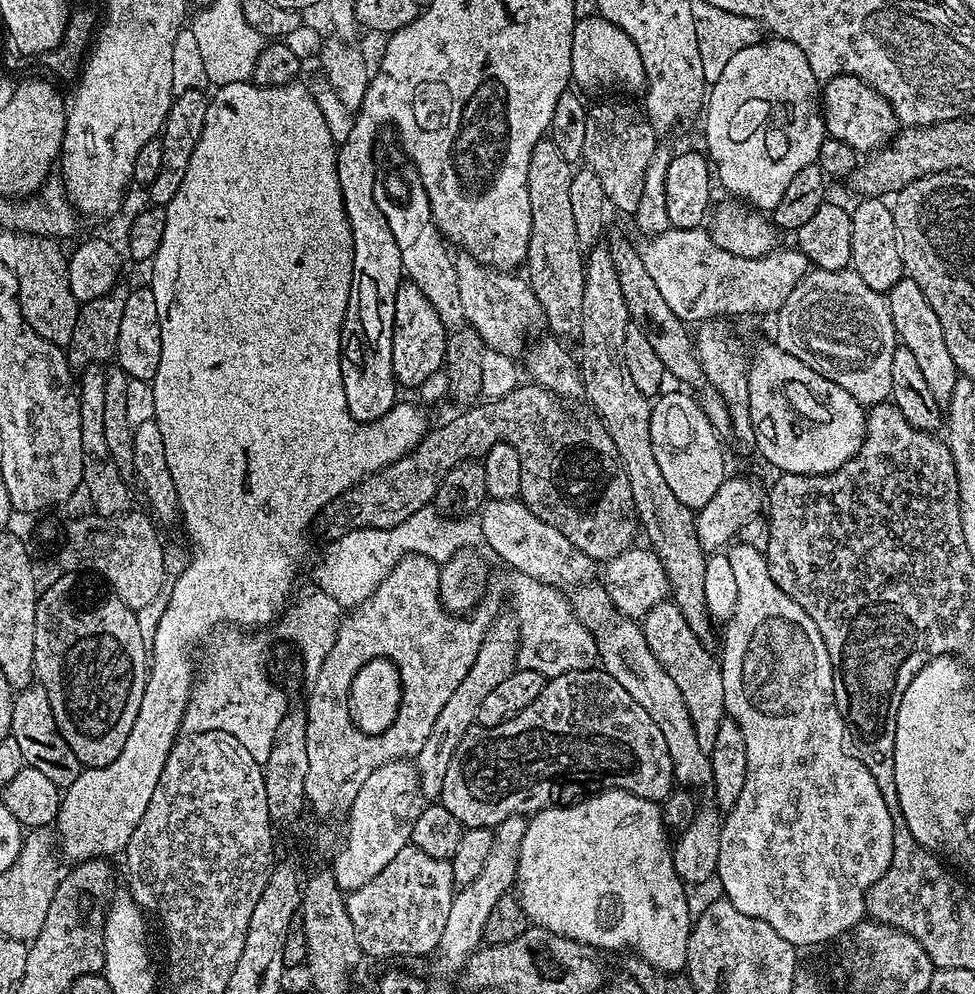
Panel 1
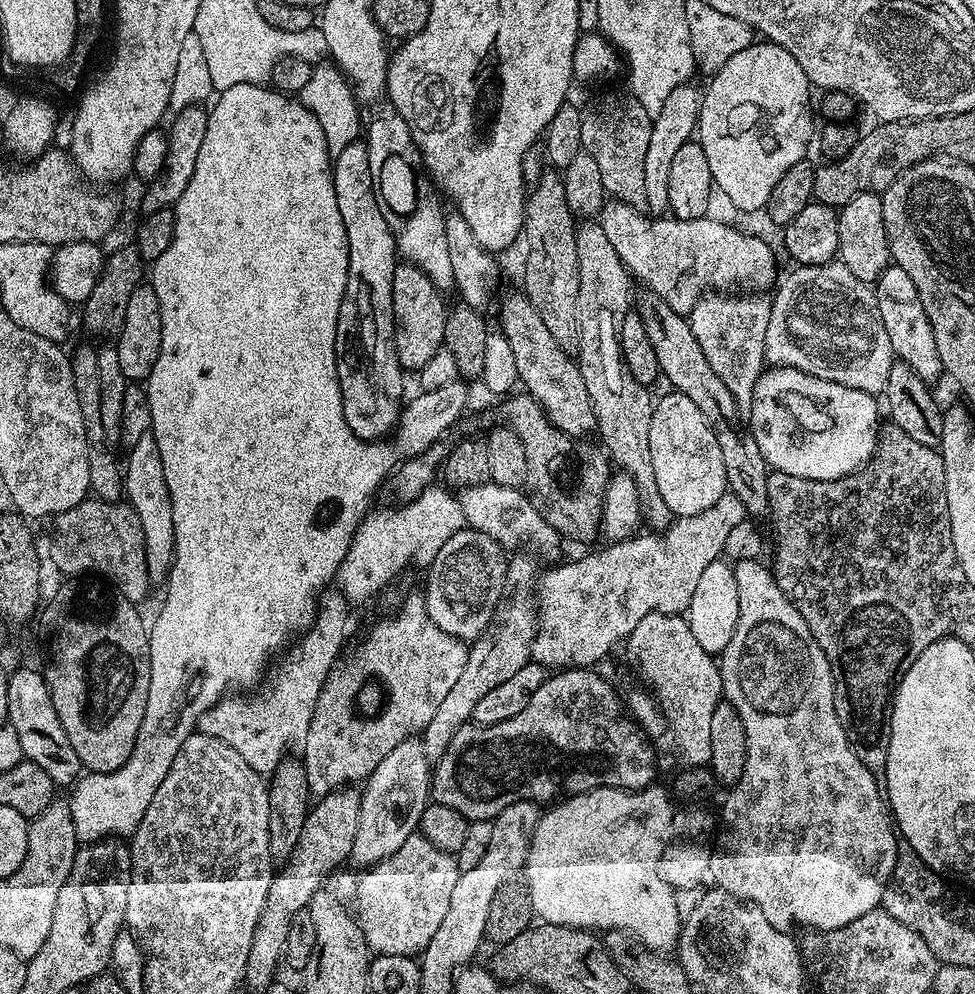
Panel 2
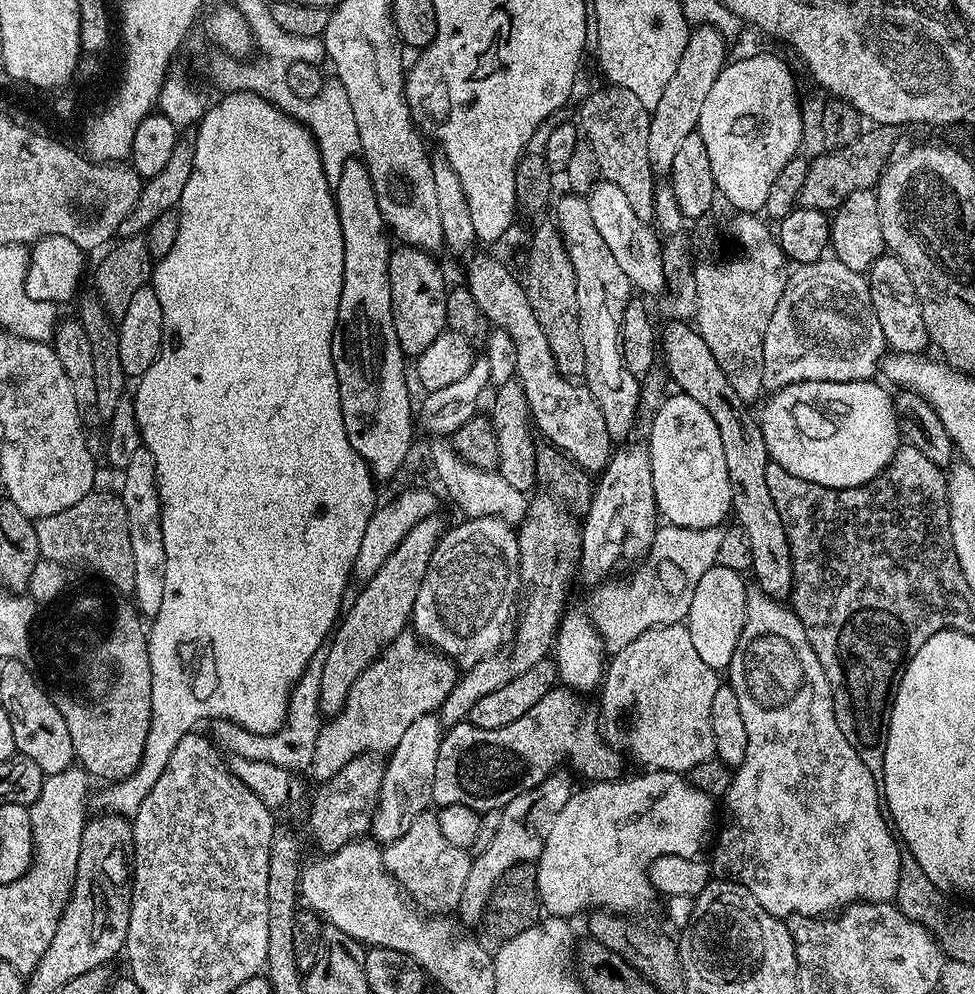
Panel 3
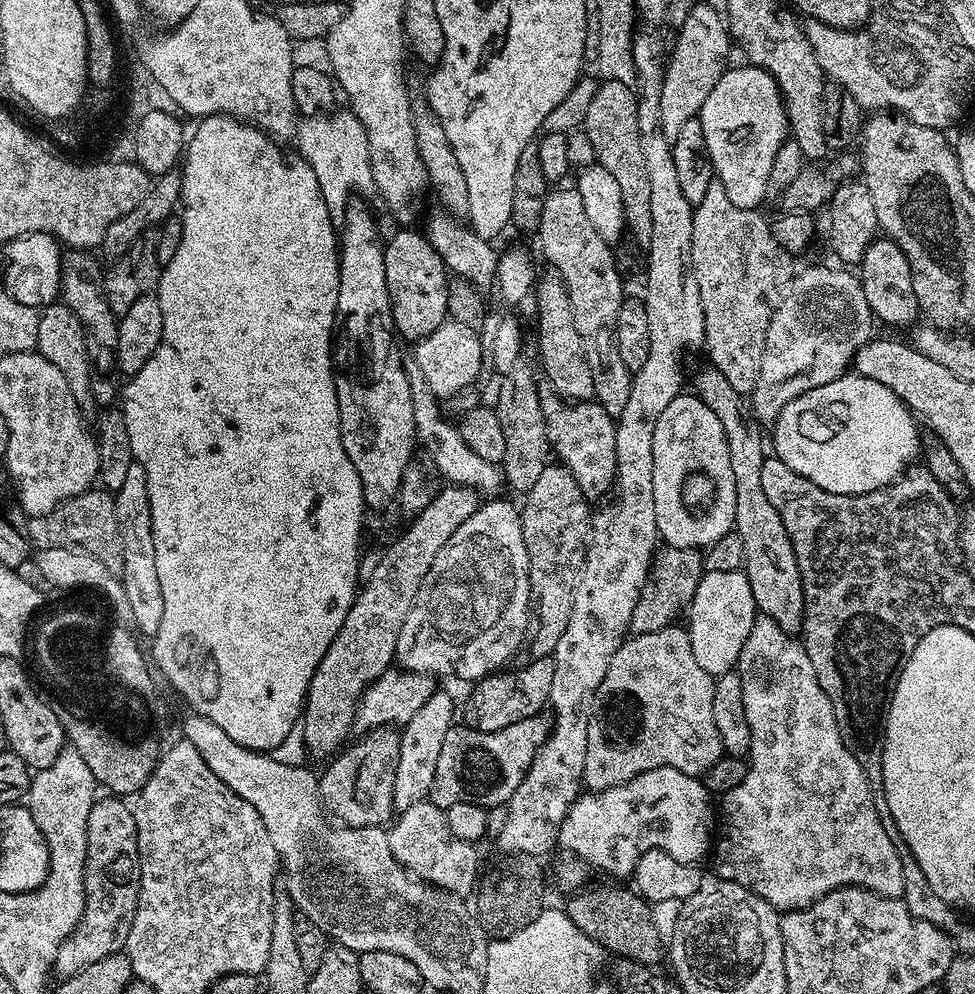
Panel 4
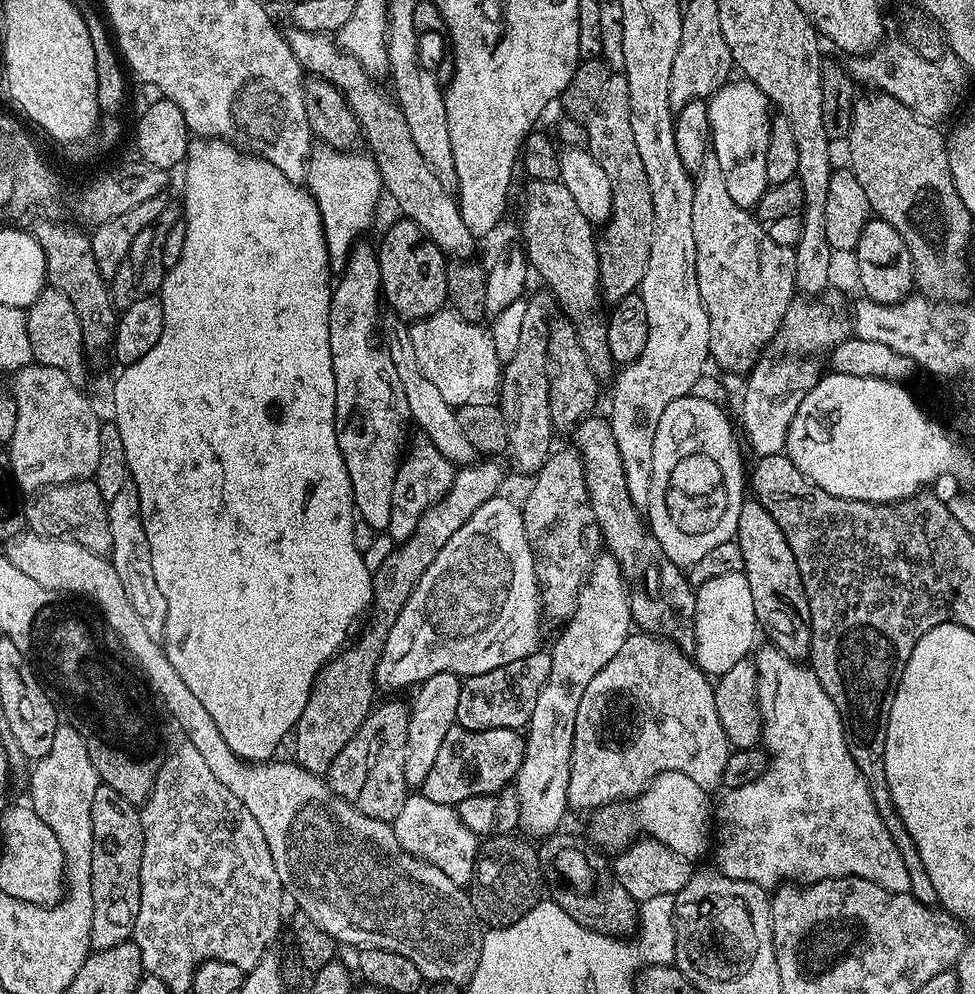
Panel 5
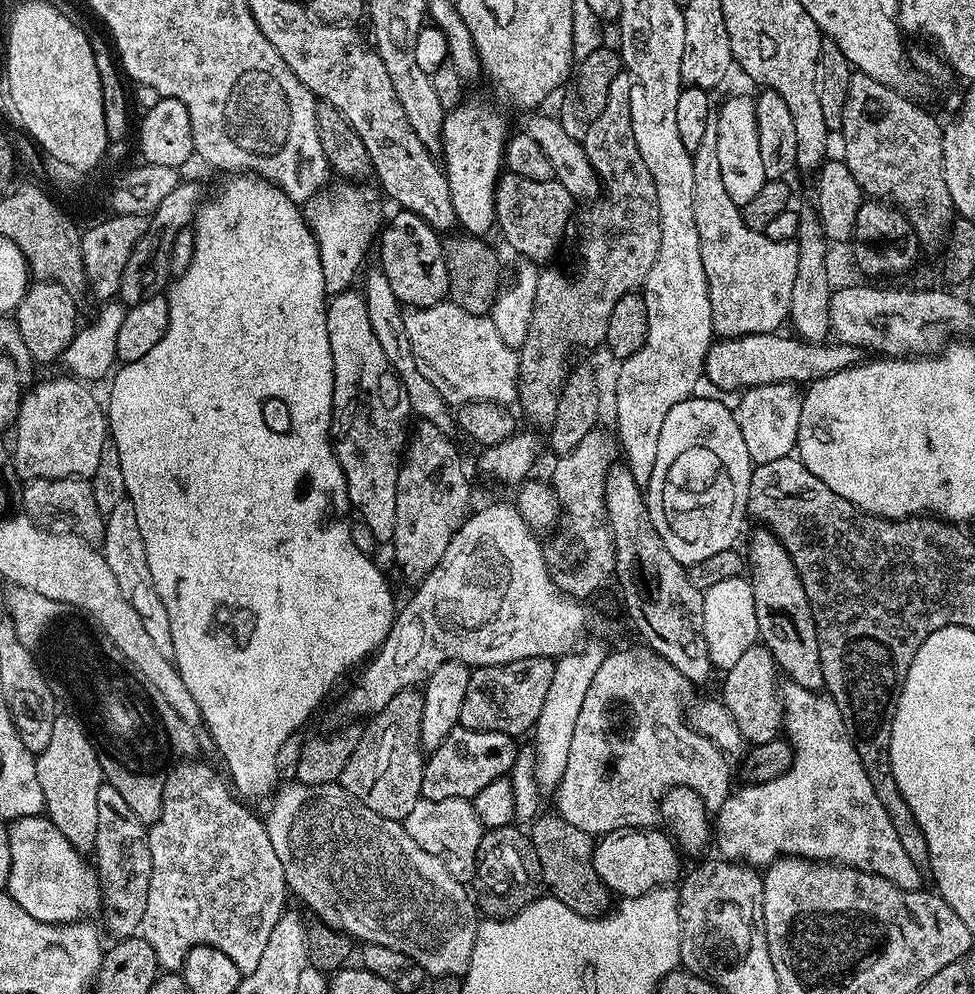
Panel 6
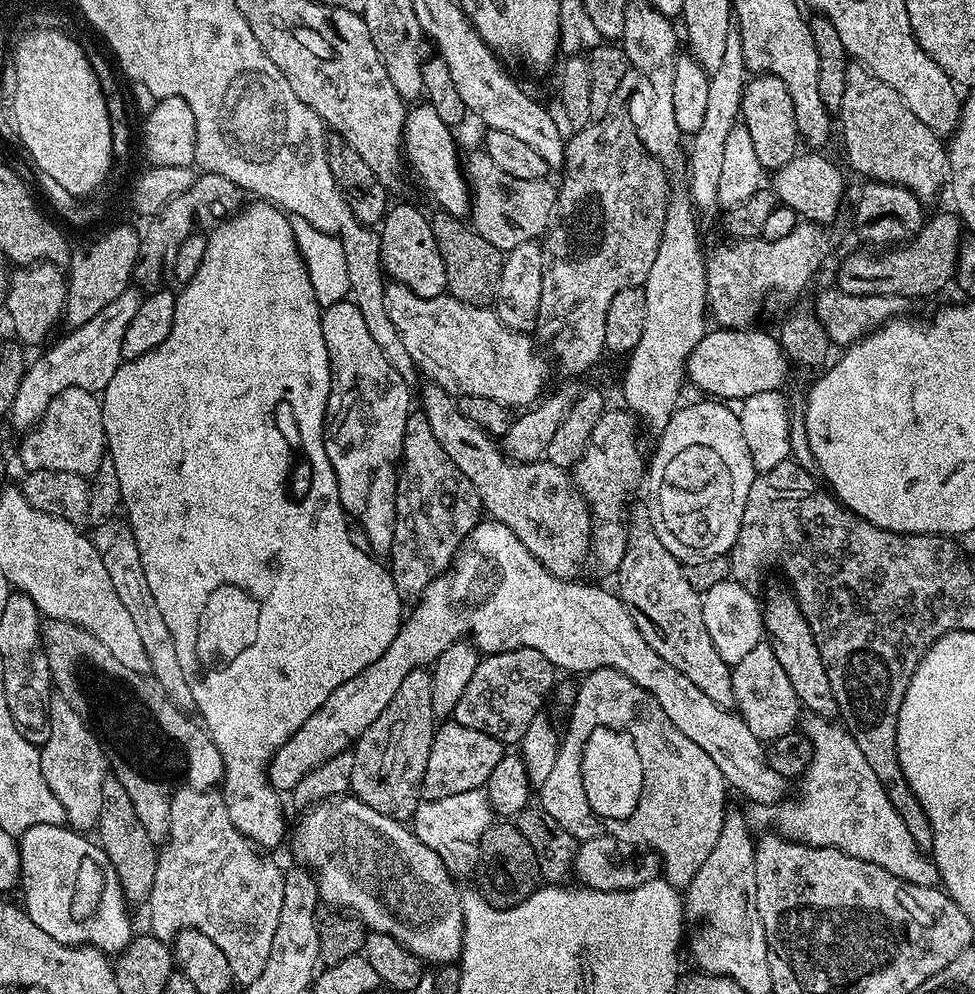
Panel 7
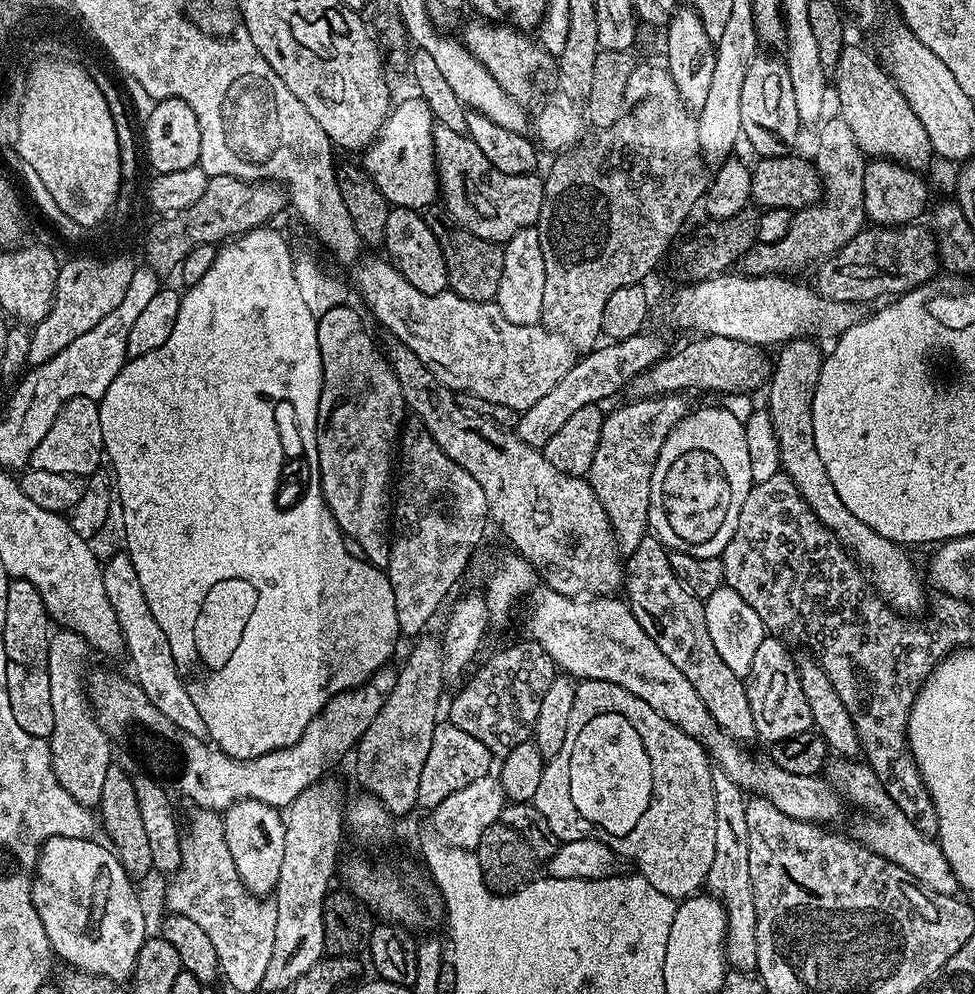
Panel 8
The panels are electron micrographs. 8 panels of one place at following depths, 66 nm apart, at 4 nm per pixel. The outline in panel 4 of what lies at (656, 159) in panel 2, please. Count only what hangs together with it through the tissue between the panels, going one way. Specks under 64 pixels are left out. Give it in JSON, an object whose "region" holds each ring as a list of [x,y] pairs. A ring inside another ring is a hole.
{"region":[[[708,4],[694,5],[680,24],[676,45],[673,48],[671,45],[664,65],[664,81],[660,83],[660,129],[670,142],[678,138],[678,130],[682,130],[686,122],[699,117],[702,102],[706,102],[718,78],[730,67],[728,26],[725,17],[717,12]]]}

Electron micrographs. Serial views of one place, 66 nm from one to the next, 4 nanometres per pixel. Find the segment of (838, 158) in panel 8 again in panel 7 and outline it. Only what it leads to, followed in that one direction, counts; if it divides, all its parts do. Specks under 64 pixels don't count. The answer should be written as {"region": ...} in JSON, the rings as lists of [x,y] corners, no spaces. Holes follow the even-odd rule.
{"region":[[[813,222],[797,223],[794,230],[790,230],[790,234],[786,234],[786,238],[778,238],[777,240],[765,240],[757,238],[754,240],[732,240],[728,244],[720,244],[713,252],[709,251],[706,256],[706,263],[708,266],[708,302],[710,305],[711,319],[716,319],[715,322],[722,328],[746,328],[757,323],[756,319],[760,316],[760,307],[764,304],[764,299],[771,294],[772,288],[781,288],[784,292],[800,292],[812,280],[812,275],[820,268],[820,263],[827,258],[832,252],[832,236],[828,233],[827,227],[821,226]]]}

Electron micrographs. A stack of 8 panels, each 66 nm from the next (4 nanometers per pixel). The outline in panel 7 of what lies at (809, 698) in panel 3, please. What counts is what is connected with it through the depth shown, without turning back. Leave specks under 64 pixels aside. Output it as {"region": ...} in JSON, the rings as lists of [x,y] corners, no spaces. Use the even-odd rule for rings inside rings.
{"region":[[[815,714],[809,715],[802,724],[803,731],[812,743],[812,761],[804,771],[800,784],[800,796],[785,798],[778,804],[751,805],[751,819],[760,824],[773,824],[775,831],[787,840],[797,840],[799,844],[809,844],[815,848],[837,848],[854,858],[862,858],[862,862],[874,862],[874,866],[882,866],[882,870],[890,870],[894,878],[902,878],[914,886],[935,888],[940,884],[940,871],[930,858],[918,846],[914,846],[914,838],[910,838],[910,830],[898,810],[890,802],[882,782],[878,782],[878,774],[874,774],[862,750],[858,750],[858,742],[835,719]]]}

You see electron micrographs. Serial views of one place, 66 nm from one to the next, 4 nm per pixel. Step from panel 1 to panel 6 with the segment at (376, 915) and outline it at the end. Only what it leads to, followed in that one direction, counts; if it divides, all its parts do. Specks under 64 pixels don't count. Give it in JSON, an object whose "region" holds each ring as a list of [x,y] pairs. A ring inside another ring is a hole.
{"region":[[[421,798],[414,803],[414,808],[403,820],[406,834],[422,846],[422,850],[430,850],[458,878],[461,884],[468,886],[476,878],[476,855],[480,849],[482,825],[478,814],[472,808],[471,800],[462,798],[446,798],[445,800],[425,800]]]}

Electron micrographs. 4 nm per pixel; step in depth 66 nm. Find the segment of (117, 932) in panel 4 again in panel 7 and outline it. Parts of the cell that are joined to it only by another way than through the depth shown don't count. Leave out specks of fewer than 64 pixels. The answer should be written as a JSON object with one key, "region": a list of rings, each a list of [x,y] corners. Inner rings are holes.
{"region":[[[111,774],[102,782],[102,814],[98,825],[99,832],[98,843],[110,858],[118,874],[125,901],[132,906],[143,905],[154,886],[158,848],[152,843],[150,834],[146,834],[142,822],[138,822],[138,814],[134,814],[134,805],[130,803],[130,797],[126,795],[122,782],[118,782],[118,778]]]}

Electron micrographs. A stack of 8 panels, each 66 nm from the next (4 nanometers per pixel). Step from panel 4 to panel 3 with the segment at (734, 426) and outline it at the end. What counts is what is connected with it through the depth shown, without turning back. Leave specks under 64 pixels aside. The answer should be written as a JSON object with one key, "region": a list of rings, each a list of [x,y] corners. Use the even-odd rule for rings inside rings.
{"region":[[[686,322],[676,323],[680,324],[672,324],[662,332],[662,364],[664,362],[668,367],[667,379],[671,383],[673,380],[683,395],[694,398],[694,402],[699,402],[706,414],[714,418],[714,426],[718,426],[718,435],[722,438],[726,474],[730,474],[731,515],[736,516],[735,523],[750,542],[750,572],[756,575],[755,587],[767,596],[783,601],[792,590],[792,555],[790,542],[786,538],[786,526],[782,526],[782,517],[766,486],[766,466],[770,463],[770,457],[757,417],[748,413],[751,412],[749,405],[744,404],[731,388],[726,374],[722,374],[722,366],[718,366],[714,354],[710,354],[710,346],[702,342],[695,327]]]}

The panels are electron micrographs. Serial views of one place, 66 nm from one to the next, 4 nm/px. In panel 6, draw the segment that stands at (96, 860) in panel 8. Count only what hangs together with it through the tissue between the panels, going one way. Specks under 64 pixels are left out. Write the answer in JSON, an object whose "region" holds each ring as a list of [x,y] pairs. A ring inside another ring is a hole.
{"region":[[[47,815],[18,818],[8,824],[10,838],[10,878],[8,895],[40,922],[69,924],[101,911],[100,877],[93,865],[70,843],[66,834],[54,826]]]}

